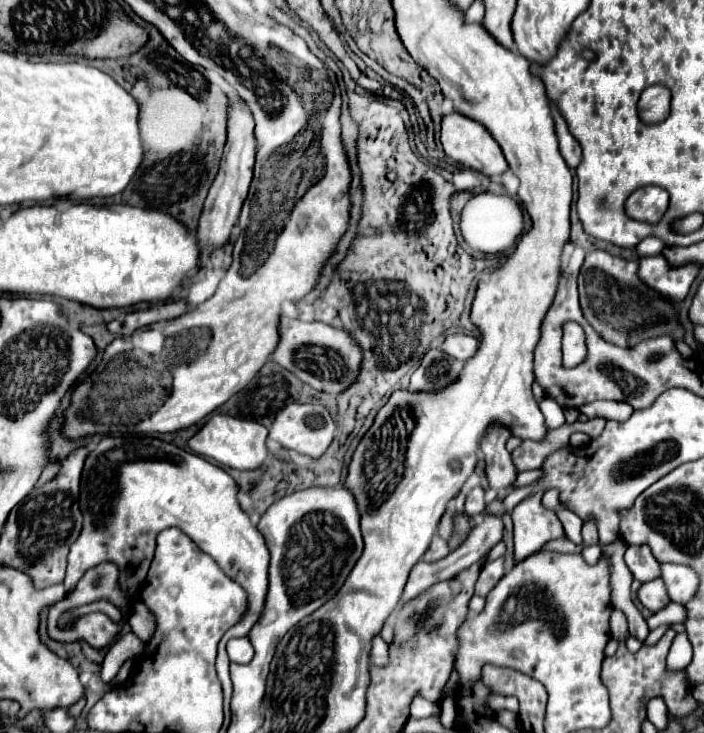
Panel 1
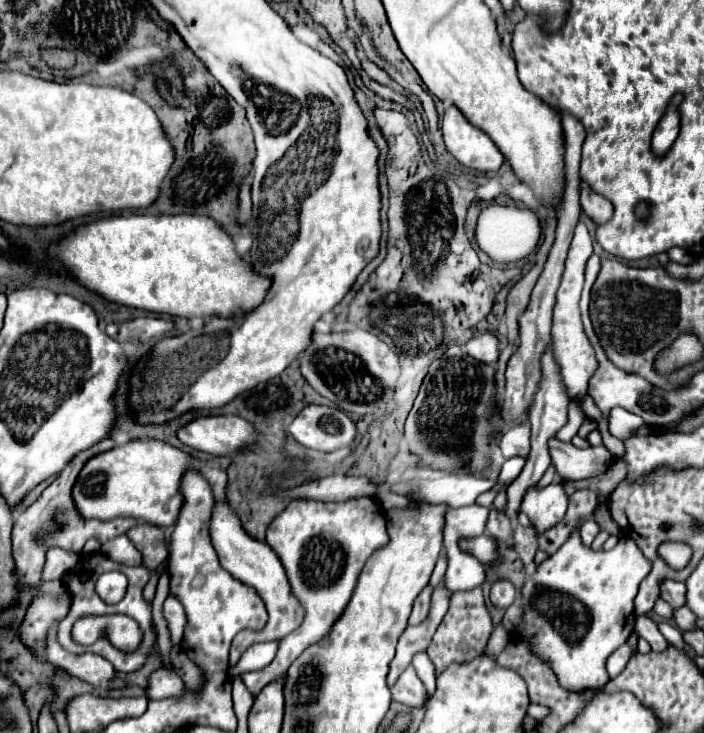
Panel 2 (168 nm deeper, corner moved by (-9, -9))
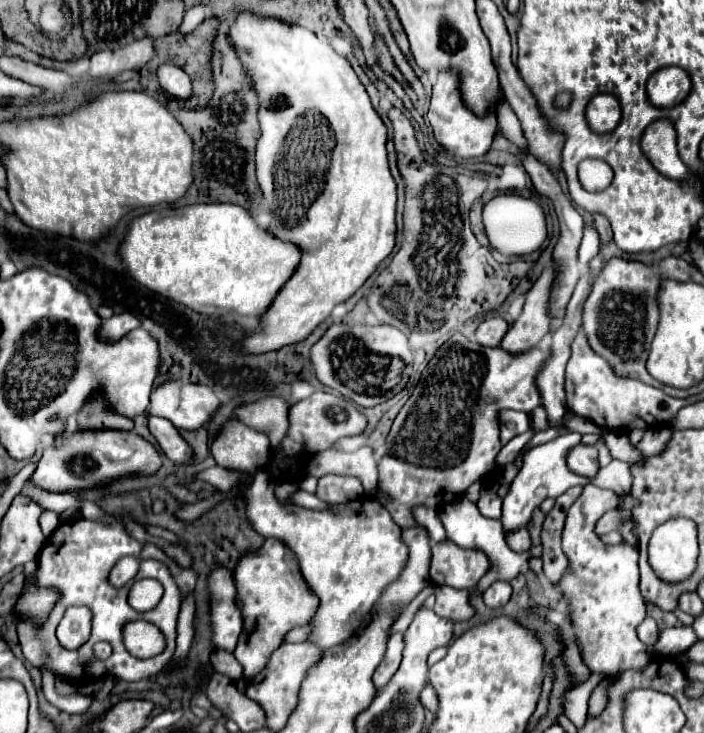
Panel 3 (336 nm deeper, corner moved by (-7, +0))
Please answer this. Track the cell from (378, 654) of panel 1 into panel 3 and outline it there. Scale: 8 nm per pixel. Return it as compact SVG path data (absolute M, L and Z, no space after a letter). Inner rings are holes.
M426 685L426 689L424 689L422 695L420 695L420 701L422 701L422 705L424 705L432 715L436 715L436 701L438 701L438 695L436 695L436 691L432 689L432 685Z

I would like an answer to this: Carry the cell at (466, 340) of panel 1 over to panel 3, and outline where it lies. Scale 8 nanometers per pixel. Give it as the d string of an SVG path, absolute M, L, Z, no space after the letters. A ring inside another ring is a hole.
M488 317L480 323L476 331L476 341L484 347L498 347L504 333L508 331L508 323L502 317Z

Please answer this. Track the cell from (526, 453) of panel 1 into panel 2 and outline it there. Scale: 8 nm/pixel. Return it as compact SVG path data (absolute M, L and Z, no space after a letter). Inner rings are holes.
M528 424L514 426L502 436L500 448L502 448L504 458L514 458L514 456L528 458L528 454L530 454L530 434L526 430L530 430Z

